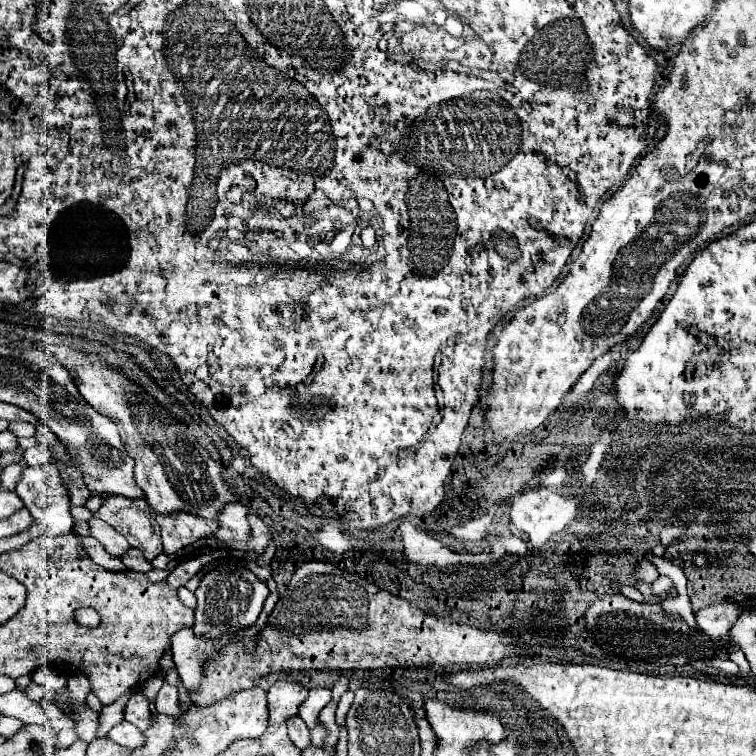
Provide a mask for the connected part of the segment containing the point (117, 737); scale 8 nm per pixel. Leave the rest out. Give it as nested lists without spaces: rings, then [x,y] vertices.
[[[125,720],[121,724],[117,724],[115,728],[111,728],[109,738],[113,742],[117,742],[119,746],[125,746],[125,748],[131,748],[131,750],[141,748],[145,744],[145,734],[141,730],[137,730],[133,724],[125,722]]]

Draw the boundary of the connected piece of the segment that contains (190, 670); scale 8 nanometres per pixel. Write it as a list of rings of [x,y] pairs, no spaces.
[[[191,628],[179,630],[171,638],[171,652],[177,672],[187,688],[187,692],[195,690],[203,678],[201,668],[195,668],[195,663],[201,667],[205,660],[214,656],[214,641],[208,634],[196,635]]]

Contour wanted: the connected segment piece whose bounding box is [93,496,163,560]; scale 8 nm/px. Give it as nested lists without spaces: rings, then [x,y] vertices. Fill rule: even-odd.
[[[109,496],[103,500],[101,508],[93,512],[119,534],[127,538],[133,548],[139,548],[147,560],[153,560],[163,552],[159,528],[155,524],[153,510],[147,500],[129,500],[123,496]]]

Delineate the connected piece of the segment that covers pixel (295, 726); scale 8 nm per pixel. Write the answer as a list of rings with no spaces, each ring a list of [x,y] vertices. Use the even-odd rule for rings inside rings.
[[[299,716],[289,718],[287,726],[289,726],[289,736],[297,748],[305,748],[307,744],[311,744],[309,742],[309,728],[305,726],[305,722]]]

